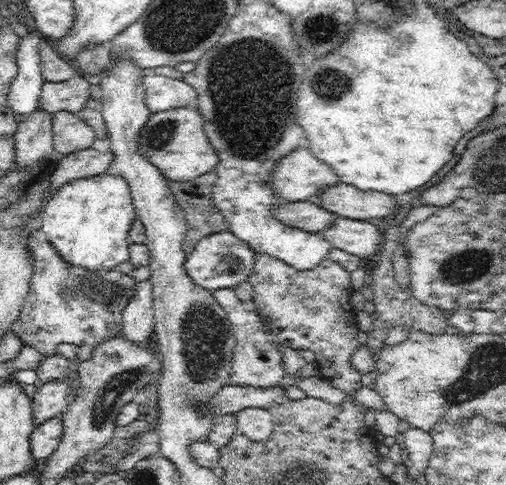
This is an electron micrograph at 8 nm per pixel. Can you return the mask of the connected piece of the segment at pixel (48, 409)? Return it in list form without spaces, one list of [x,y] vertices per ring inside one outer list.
[[[55,379],[37,384],[32,398],[32,413],[35,424],[62,416],[70,403],[71,383],[67,379]]]

